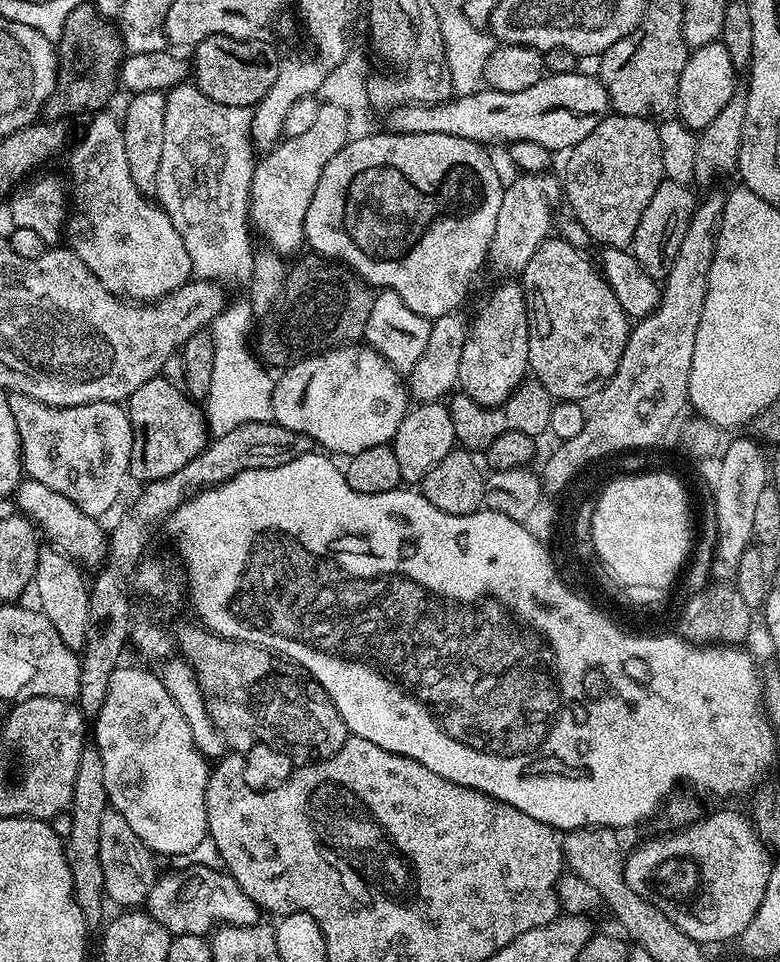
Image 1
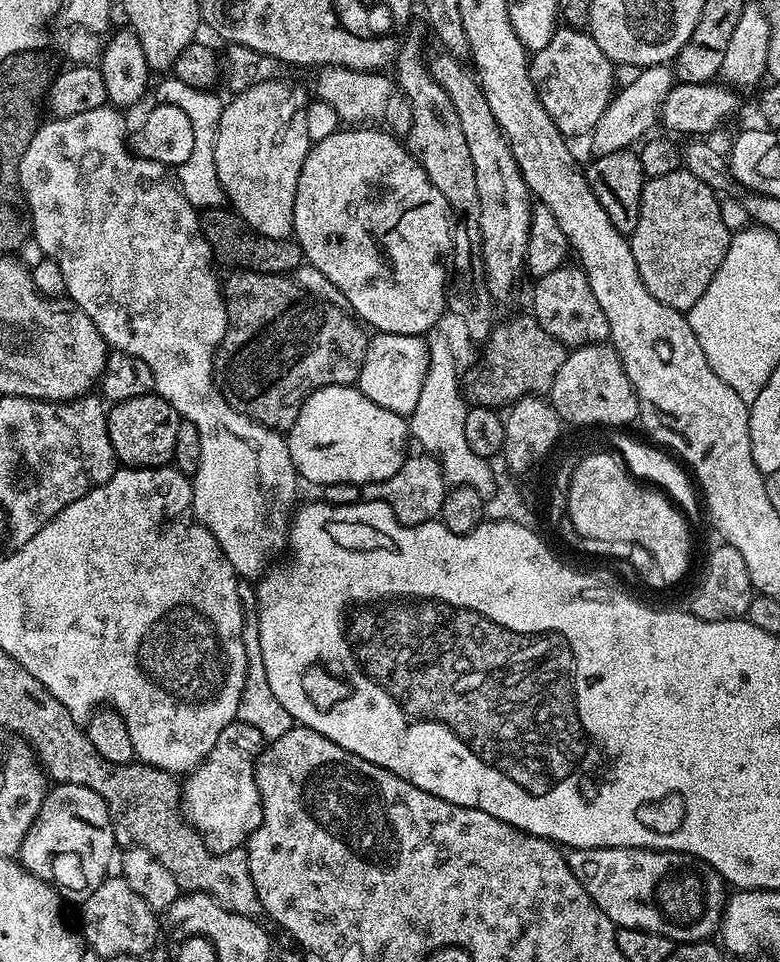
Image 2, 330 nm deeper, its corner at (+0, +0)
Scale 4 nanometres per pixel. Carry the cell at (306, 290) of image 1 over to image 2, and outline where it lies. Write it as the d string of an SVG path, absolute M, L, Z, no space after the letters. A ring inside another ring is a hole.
M245 268L229 273L222 280L228 325L222 342L216 345L212 374L220 395L227 404L234 406L234 410L265 424L267 428L287 430L294 426L304 400L311 392L331 384L352 386L359 381L370 336L347 311L312 296L284 274L271 276Z

